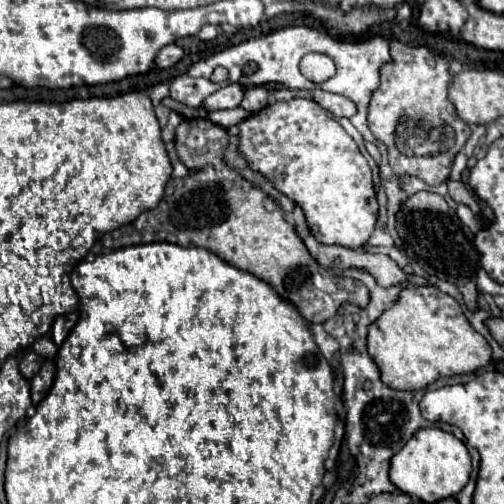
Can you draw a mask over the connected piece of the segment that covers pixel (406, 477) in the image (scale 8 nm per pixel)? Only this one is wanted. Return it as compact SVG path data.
M420 429L412 439L392 457L390 481L408 495L416 495L426 503L436 503L446 497L454 497L464 489L472 473L470 453L466 445L452 433L442 429Z

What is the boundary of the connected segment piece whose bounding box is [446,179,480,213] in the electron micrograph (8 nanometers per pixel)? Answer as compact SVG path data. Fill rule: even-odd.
M448 179L446 185L448 185L448 193L450 193L450 197L456 199L456 203L464 203L464 205L468 205L474 213L480 213L474 195L466 189L466 185L464 185L462 181L452 181L452 179Z

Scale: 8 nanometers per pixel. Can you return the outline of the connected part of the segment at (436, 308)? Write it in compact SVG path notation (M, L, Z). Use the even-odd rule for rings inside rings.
M404 287L392 307L368 325L368 355L380 367L382 381L398 391L424 389L440 377L470 373L492 359L488 341L472 329L456 299L438 287Z

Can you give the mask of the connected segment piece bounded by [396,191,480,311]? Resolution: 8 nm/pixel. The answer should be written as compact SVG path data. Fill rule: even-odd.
M418 191L410 195L406 201L402 201L398 213L396 213L396 233L402 239L402 247L428 275L434 275L442 281L454 283L460 293L464 295L464 303L470 311L474 311L476 305L476 271L480 255L474 245L472 231L458 219L456 211L448 207L444 197L428 191Z

